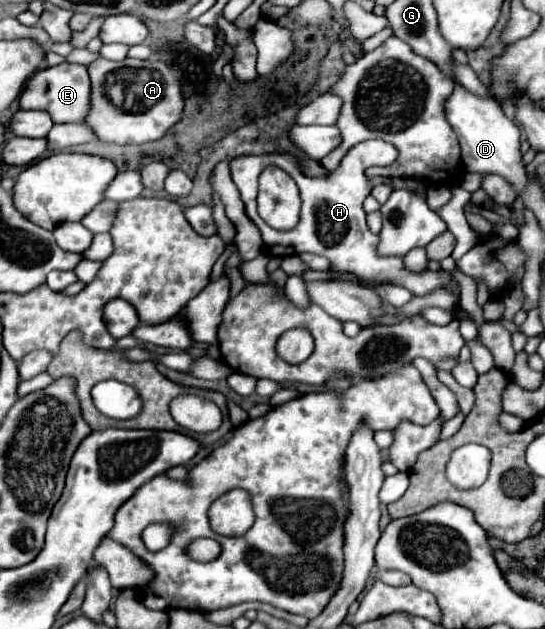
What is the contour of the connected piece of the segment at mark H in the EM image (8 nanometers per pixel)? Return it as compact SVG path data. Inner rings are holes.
M384 140L360 142L358 146L354 146L346 154L340 168L326 174L326 176L304 174L302 160L298 156L288 154L288 152L272 152L272 154L262 154L262 156L242 156L242 158L236 158L230 162L230 170L232 170L232 180L238 186L242 202L246 206L246 214L252 220L260 220L254 224L258 226L268 252L288 252L288 256L302 253L320 254L320 256L326 256L332 264L332 268L338 272L350 272L350 274L356 274L358 278L368 280L368 282L398 284L398 286L408 288L414 296L424 296L424 294L432 292L436 286L446 286L446 284L452 286L454 290L458 290L458 284L446 272L434 274L434 272L426 270L422 274L412 274L412 272L404 270L402 258L378 258L378 254L376 254L378 236L372 234L366 226L366 212L362 210L362 202L372 192L374 186L378 186L378 184L390 186L390 180L380 178L380 176L368 178L364 174L364 170L368 166L388 166L390 162L396 160L394 150L396 150L396 146L390 142L384 142ZM270 164L280 166L288 174L292 174L292 178L296 180L296 184L300 188L300 198L302 198L300 222L288 231L271 228L256 212L258 176Z

